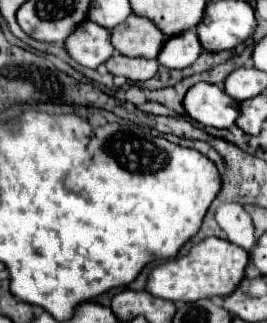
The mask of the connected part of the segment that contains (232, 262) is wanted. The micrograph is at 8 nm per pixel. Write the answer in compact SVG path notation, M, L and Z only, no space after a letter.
M207 237L201 243L193 245L187 255L169 259L151 269L145 291L169 299L169 301L197 301L205 297L225 297L231 293L243 279L243 269L249 263L249 253L225 239Z

